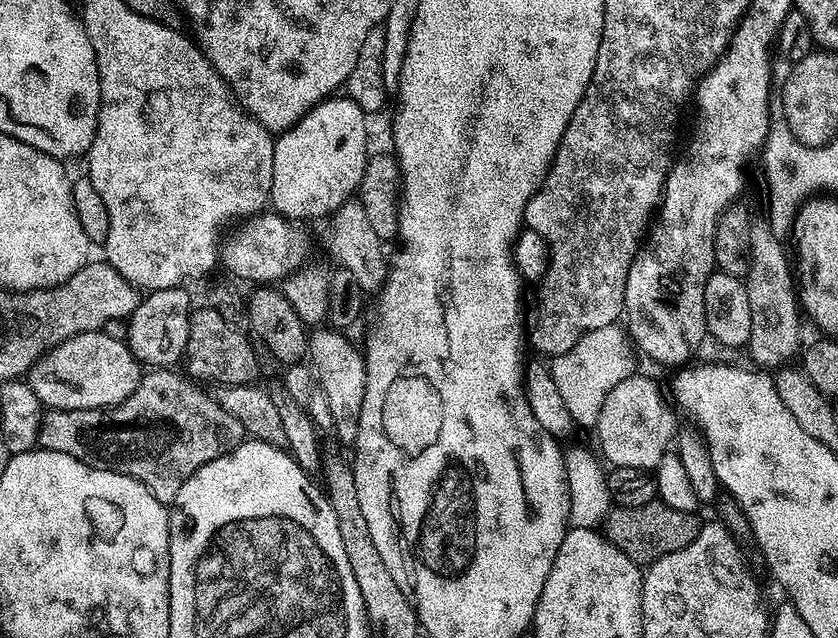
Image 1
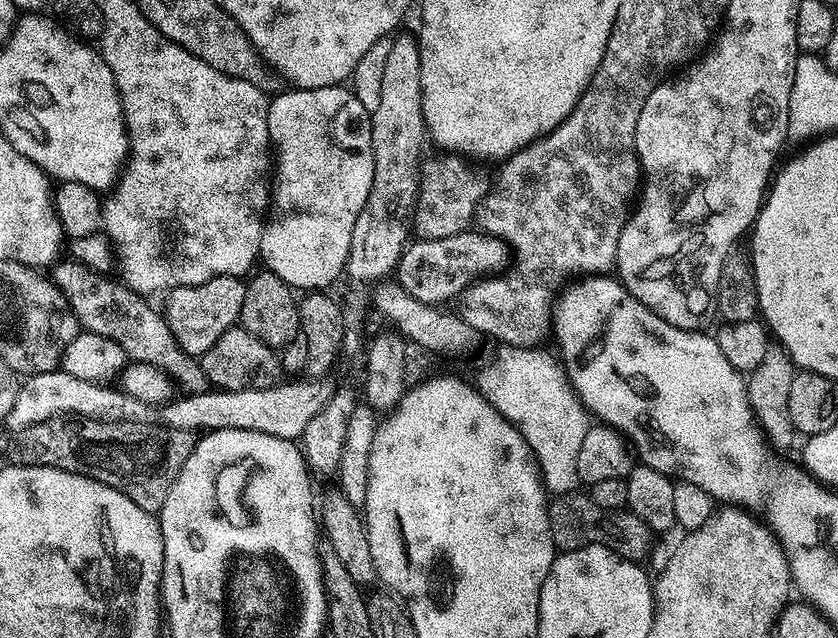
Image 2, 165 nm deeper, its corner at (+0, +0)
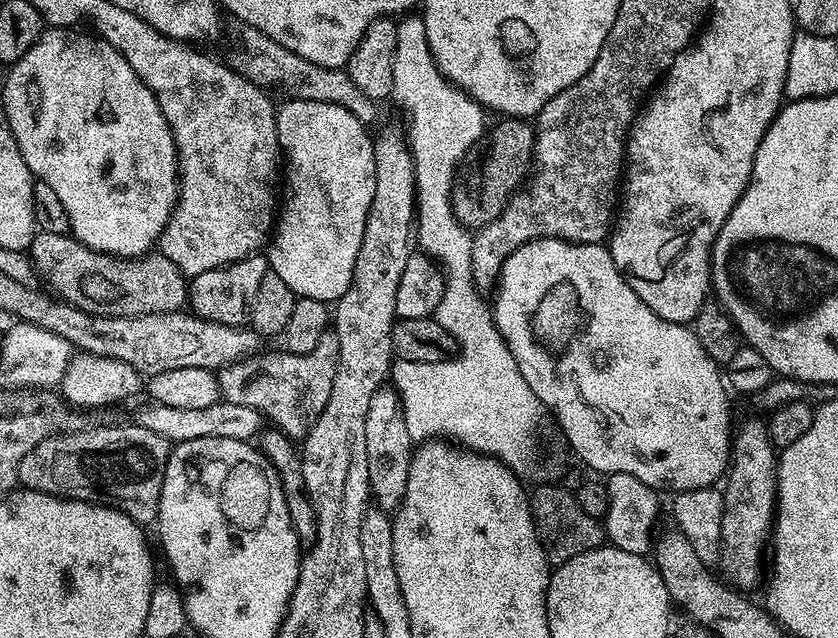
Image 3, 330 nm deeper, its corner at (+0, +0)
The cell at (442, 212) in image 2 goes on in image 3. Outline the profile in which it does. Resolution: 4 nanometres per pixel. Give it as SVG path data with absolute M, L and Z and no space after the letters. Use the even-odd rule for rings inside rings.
M504 118L501 121L501 124L496 124L493 128L491 125L480 137L480 141L464 155L452 185L452 213L456 215L458 222L469 230L485 228L490 222L494 222L494 218L498 218L502 214L508 201L525 183L534 164L536 133L533 125L524 118Z

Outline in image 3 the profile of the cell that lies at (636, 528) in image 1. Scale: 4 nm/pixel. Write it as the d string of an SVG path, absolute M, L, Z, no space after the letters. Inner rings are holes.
M544 482L536 489L531 489L530 503L532 505L532 521L536 523L536 533L540 545L548 555L553 565L559 566L566 563L583 552L589 552L601 547L605 543L606 533L604 525L595 520L582 506L578 506L575 495L559 483Z

